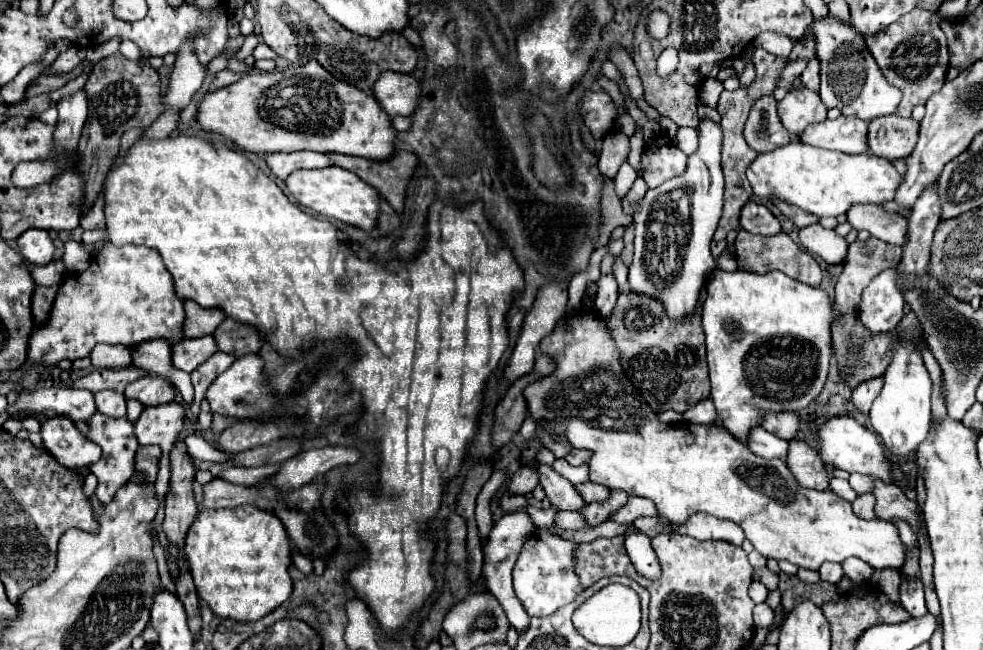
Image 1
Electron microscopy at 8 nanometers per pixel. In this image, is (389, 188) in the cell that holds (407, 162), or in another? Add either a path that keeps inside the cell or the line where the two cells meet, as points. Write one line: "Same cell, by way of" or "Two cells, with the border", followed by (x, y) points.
Same cell, by way of (399, 175)

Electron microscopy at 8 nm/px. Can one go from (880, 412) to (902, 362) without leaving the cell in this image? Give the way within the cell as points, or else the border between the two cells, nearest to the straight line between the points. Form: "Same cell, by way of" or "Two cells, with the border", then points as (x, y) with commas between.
Same cell, by way of (899, 388)

